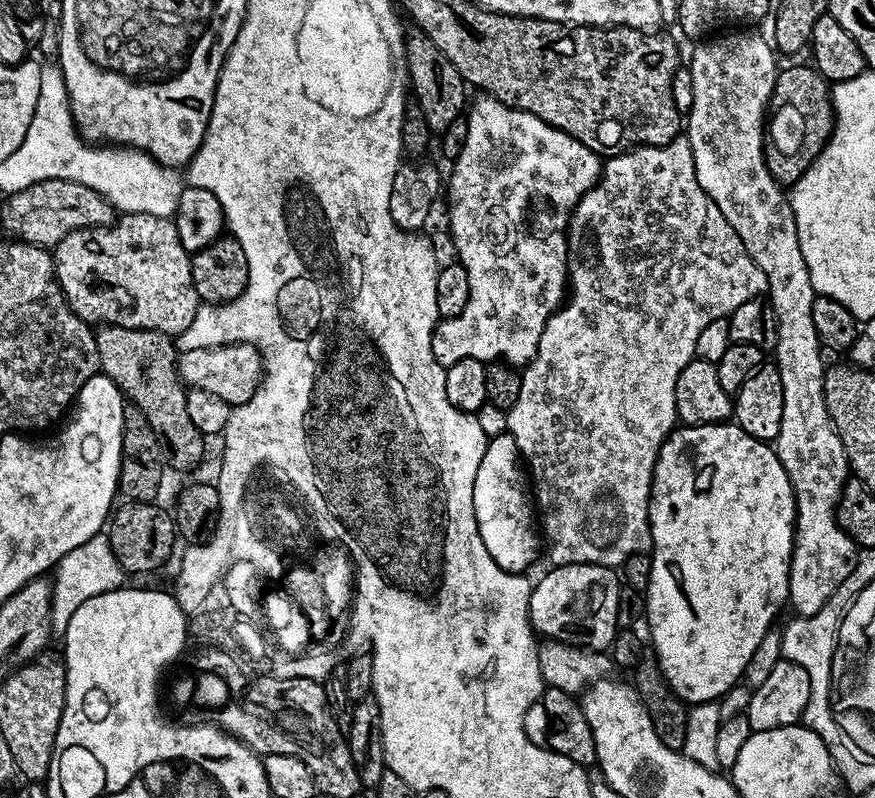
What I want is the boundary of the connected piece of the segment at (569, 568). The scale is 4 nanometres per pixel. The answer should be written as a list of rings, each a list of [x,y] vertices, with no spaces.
[[[561,564],[549,567],[549,572],[539,581],[535,581],[530,594],[530,610],[528,621],[533,629],[545,637],[562,640],[573,646],[587,648],[593,652],[604,652],[611,649],[612,639],[616,637],[618,627],[616,615],[618,614],[619,592],[622,587],[621,577],[616,568],[607,568],[597,564]]]

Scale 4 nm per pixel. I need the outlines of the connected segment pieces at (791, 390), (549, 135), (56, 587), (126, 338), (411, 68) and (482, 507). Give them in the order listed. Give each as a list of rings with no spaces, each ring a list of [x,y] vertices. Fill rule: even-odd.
[[[732,30],[727,34],[717,35],[707,42],[697,43],[700,45],[693,50],[692,61],[690,61],[692,77],[694,78],[694,102],[686,114],[686,139],[692,151],[692,157],[694,158],[694,174],[698,178],[698,186],[712,199],[714,206],[718,206],[718,210],[722,210],[722,218],[726,218],[726,222],[730,222],[730,226],[734,226],[734,234],[738,234],[738,238],[742,242],[742,246],[750,254],[750,258],[760,267],[762,274],[766,274],[766,282],[768,283],[766,299],[771,304],[774,310],[774,318],[776,319],[776,347],[774,349],[774,355],[776,357],[774,357],[774,363],[778,374],[782,378],[782,426],[776,435],[774,447],[776,456],[782,462],[782,466],[790,478],[790,486],[796,499],[796,522],[792,537],[792,565],[790,566],[790,578],[788,579],[788,600],[790,604],[796,607],[796,610],[794,610],[796,616],[813,616],[814,614],[818,614],[818,610],[822,610],[822,606],[826,606],[826,602],[836,593],[838,586],[842,586],[842,582],[846,582],[846,578],[850,578],[850,574],[854,570],[858,559],[856,544],[842,531],[836,521],[836,509],[840,502],[840,496],[844,493],[844,483],[850,479],[850,469],[848,466],[848,455],[842,446],[842,438],[836,433],[834,422],[826,410],[826,398],[824,397],[825,353],[822,351],[822,345],[818,338],[818,330],[814,330],[814,314],[812,313],[817,294],[810,282],[810,274],[806,270],[806,258],[802,258],[802,246],[798,242],[796,219],[792,213],[789,197],[786,195],[785,189],[776,183],[776,179],[772,177],[764,161],[766,113],[770,108],[772,91],[774,90],[774,82],[776,81],[776,73],[778,71],[776,59],[778,59],[778,56],[774,51],[773,45],[765,37],[764,41],[762,37],[755,36],[752,32],[755,31]]]
[[[491,98],[473,99],[466,112],[468,133],[465,145],[451,165],[452,177],[446,180],[446,200],[448,196],[448,228],[452,231],[452,244],[456,247],[455,259],[466,270],[470,278],[470,298],[462,310],[449,320],[441,319],[432,331],[432,349],[434,358],[441,366],[448,369],[462,358],[474,358],[485,362],[503,362],[513,366],[523,366],[534,358],[538,350],[538,338],[542,338],[546,322],[551,318],[554,309],[566,296],[566,269],[568,267],[568,218],[573,208],[600,179],[602,160],[599,155],[587,149],[582,142],[575,140],[570,134],[548,125],[542,118],[530,112],[511,108]]]
[[[102,532],[64,555],[56,565],[55,572],[56,576],[52,578],[51,626],[53,635],[58,638],[63,637],[71,615],[82,603],[98,594],[123,587],[126,582],[125,570],[110,550],[107,535]]]
[[[113,324],[97,327],[95,334],[100,372],[119,386],[125,401],[136,404],[146,414],[146,422],[150,422],[158,438],[165,461],[171,467],[172,464],[176,468],[194,467],[204,456],[206,438],[186,410],[186,385],[176,369],[178,349],[173,337]]]
[[[412,30],[404,37],[404,64],[406,65],[406,80],[412,90],[414,103],[422,106],[422,114],[426,114],[426,126],[434,134],[441,134],[449,129],[452,123],[466,112],[469,103],[469,85],[465,84],[462,74],[454,70],[454,62],[430,42],[426,33]]]
[[[493,435],[486,446],[486,454],[482,454],[478,478],[474,478],[474,514],[482,542],[496,565],[503,572],[527,573],[527,568],[536,560],[536,551],[539,548],[541,551],[542,540],[538,535],[530,484],[522,467],[522,453],[510,435]]]

